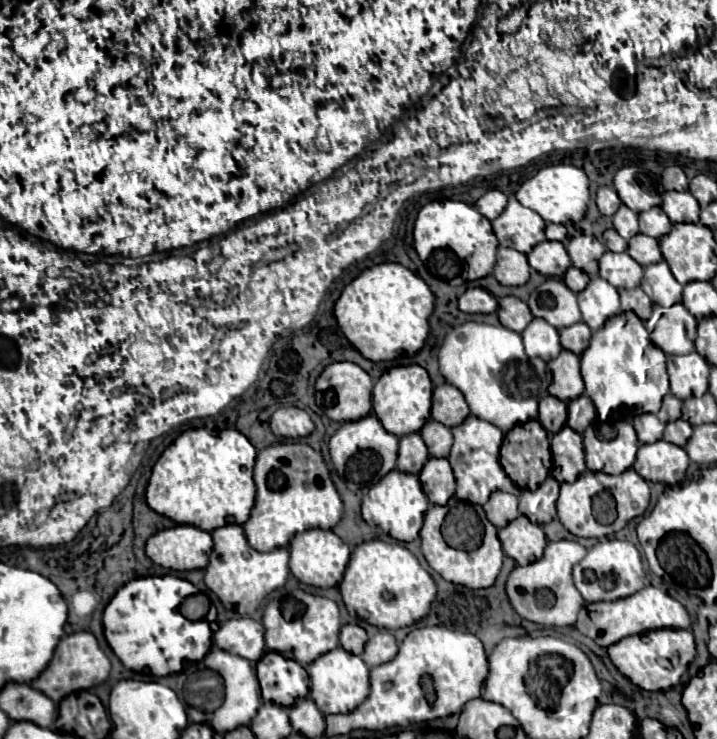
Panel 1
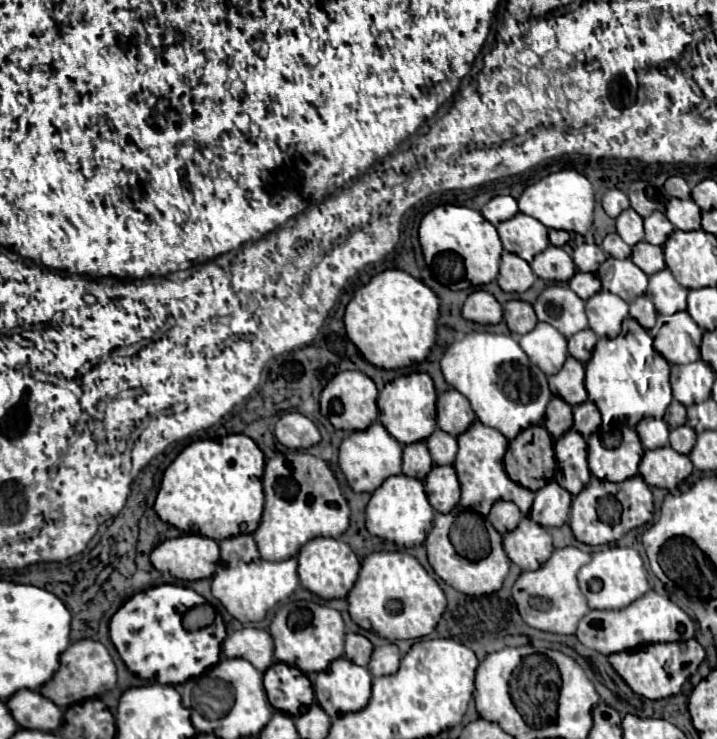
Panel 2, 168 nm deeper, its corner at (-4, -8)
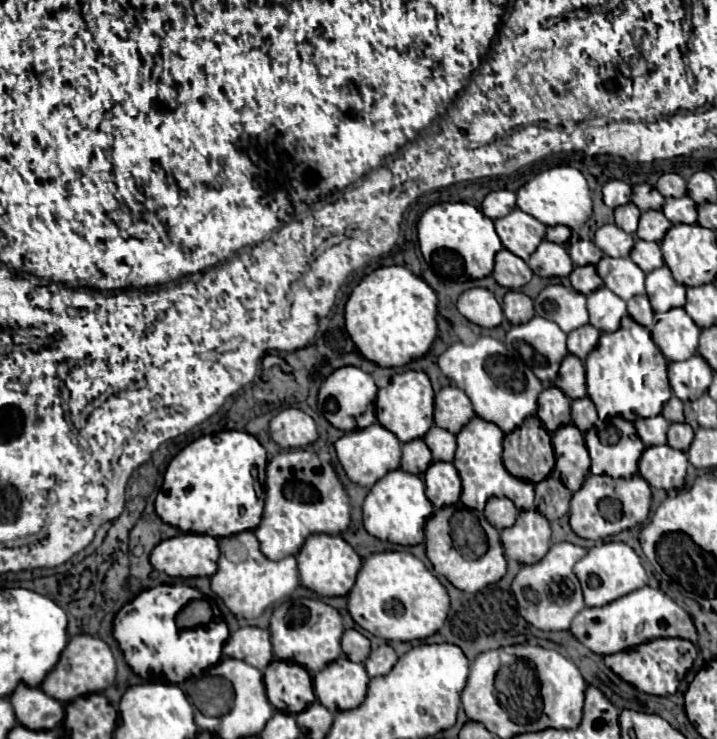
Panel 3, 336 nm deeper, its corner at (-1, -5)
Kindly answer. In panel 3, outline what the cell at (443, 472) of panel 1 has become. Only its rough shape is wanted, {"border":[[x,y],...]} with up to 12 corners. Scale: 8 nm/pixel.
{"border":[[433,461],[425,473],[427,499],[447,507],[461,497],[453,463]]}

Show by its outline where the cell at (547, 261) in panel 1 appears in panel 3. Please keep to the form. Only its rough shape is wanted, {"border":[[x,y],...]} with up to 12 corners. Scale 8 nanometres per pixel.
{"border":[[547,239],[527,265],[539,277],[567,277],[573,261]]}

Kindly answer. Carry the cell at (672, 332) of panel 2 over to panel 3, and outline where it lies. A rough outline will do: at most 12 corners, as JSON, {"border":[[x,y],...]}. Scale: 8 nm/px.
{"border":[[683,307],[655,313],[651,337],[667,361],[697,353],[701,329]]}

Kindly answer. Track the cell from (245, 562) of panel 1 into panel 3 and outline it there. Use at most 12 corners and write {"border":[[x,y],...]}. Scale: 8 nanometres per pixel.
{"border":[[253,531],[219,539],[211,589],[255,619],[299,585],[297,559],[271,561]]}

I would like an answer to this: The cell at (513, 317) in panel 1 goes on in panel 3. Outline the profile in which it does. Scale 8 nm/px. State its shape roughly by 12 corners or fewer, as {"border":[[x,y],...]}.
{"border":[[507,291],[503,313],[515,325],[535,315],[533,301],[521,291]]}

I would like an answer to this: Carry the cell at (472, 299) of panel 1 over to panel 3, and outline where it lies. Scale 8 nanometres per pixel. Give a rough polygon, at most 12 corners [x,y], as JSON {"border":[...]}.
{"border":[[489,289],[461,293],[457,309],[479,327],[497,327],[503,309]]}

